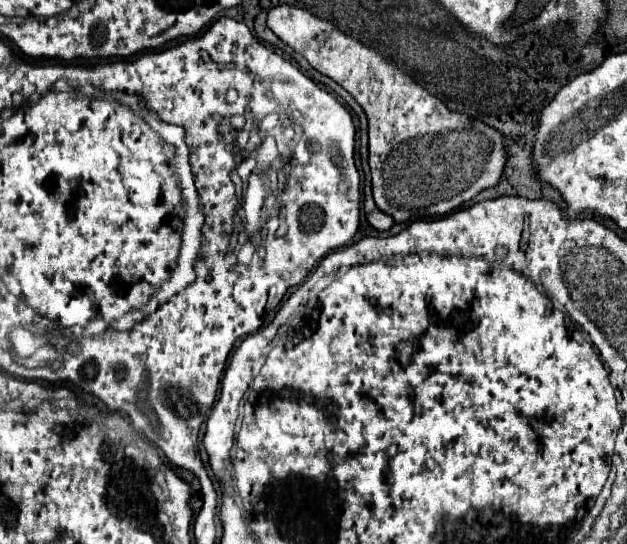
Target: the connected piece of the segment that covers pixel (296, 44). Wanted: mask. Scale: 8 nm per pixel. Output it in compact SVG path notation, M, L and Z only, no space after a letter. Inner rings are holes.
M277 5L269 11L267 25L281 41L303 55L313 69L337 81L363 107L369 123L369 167L373 175L373 199L383 213L393 217L395 223L411 223L421 217L447 215L471 201L481 189L489 189L499 181L505 167L505 149L503 137L497 129L487 127L485 123L467 115L449 111L437 97L427 93L401 69L385 61L383 55L379 55L375 49L341 33L337 27L333 27L333 23L315 17L305 9Z

